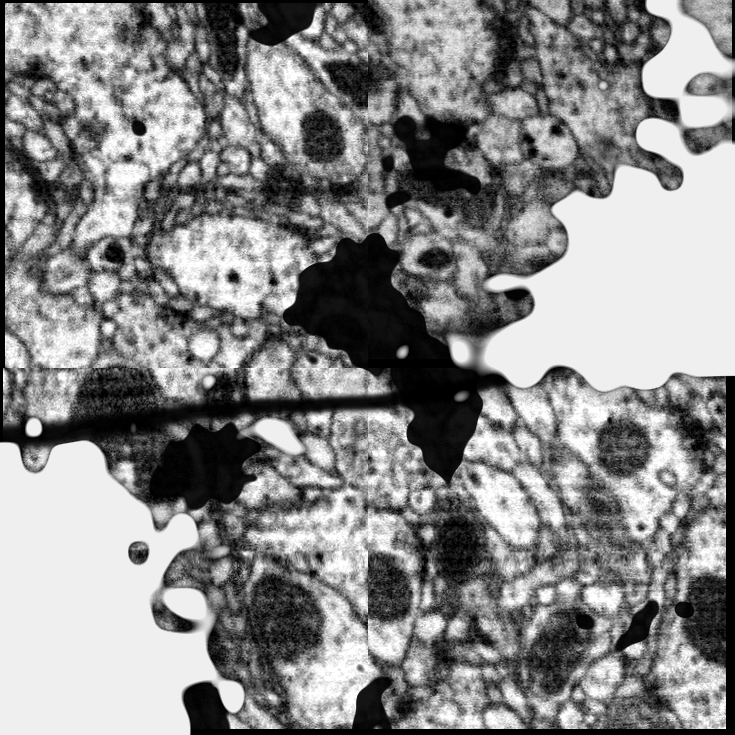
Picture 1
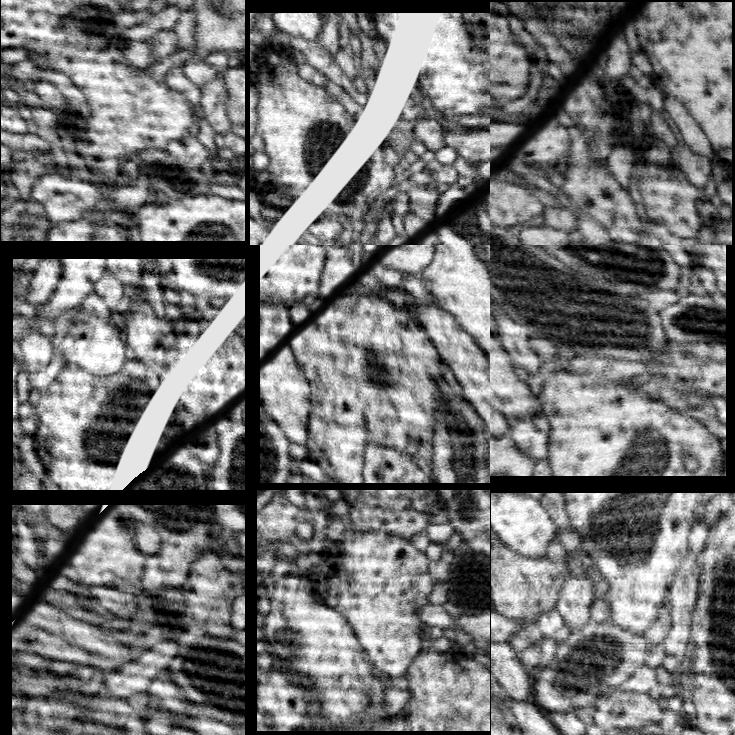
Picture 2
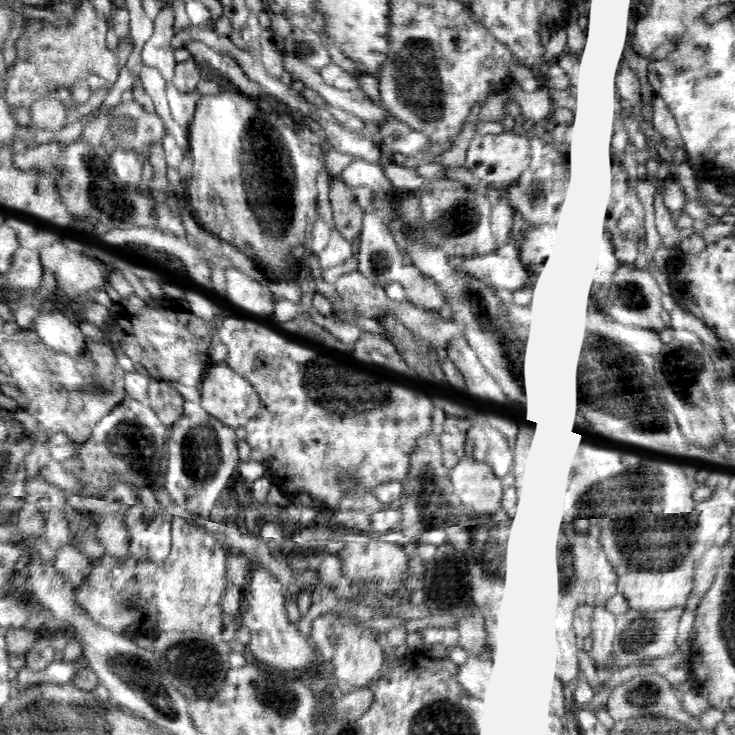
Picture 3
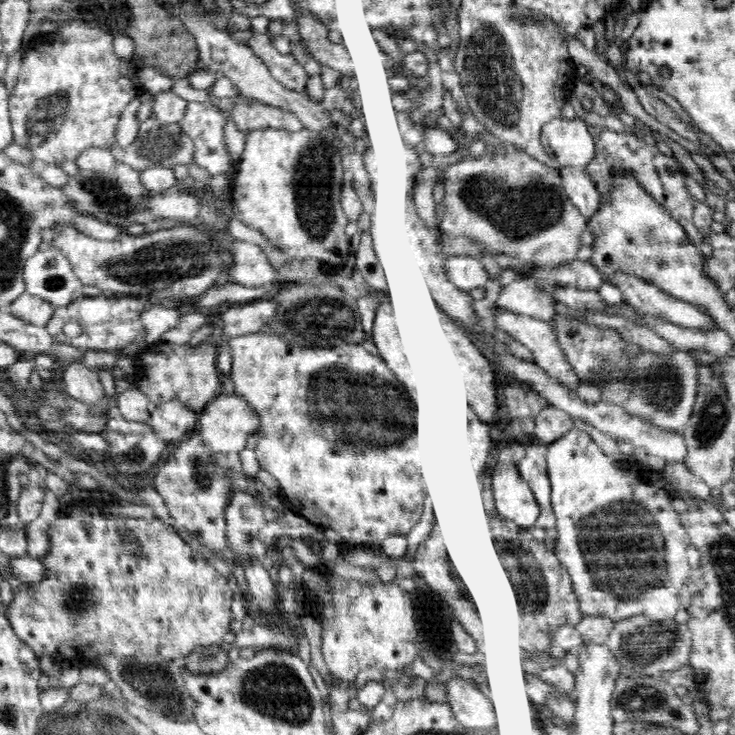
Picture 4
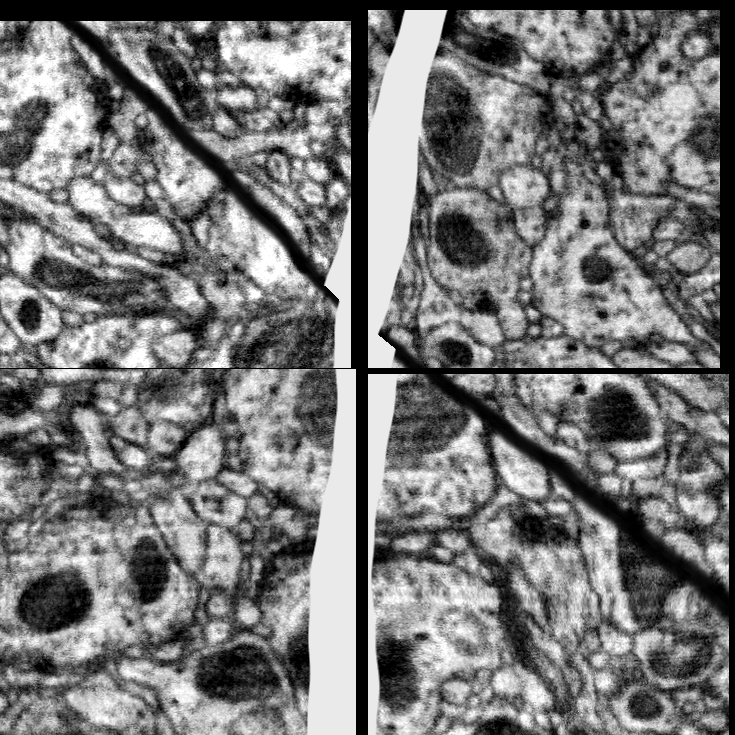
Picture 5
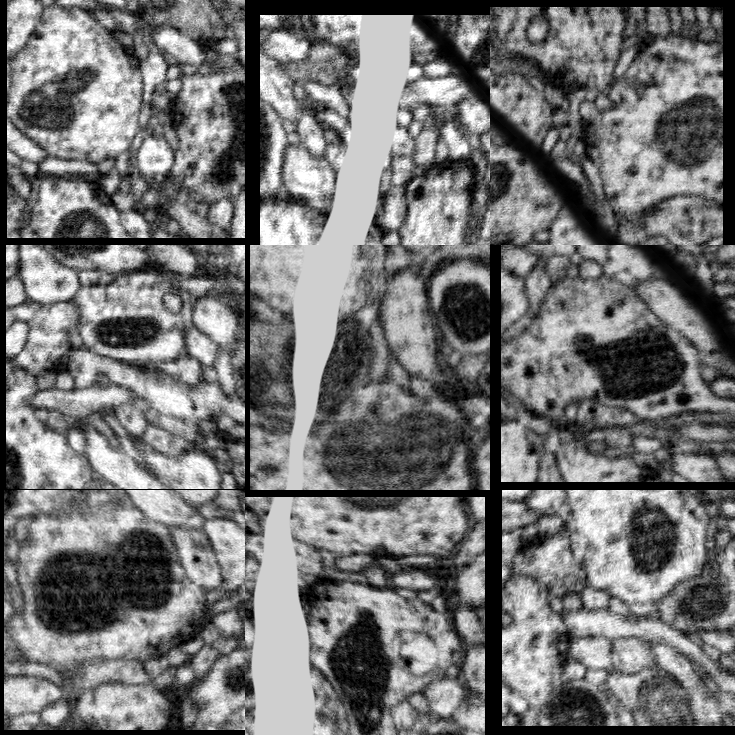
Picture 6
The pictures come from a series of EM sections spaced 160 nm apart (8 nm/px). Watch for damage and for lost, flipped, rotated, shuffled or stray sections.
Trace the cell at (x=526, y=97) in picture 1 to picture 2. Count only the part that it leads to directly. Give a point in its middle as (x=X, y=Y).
(x=485, y=146)

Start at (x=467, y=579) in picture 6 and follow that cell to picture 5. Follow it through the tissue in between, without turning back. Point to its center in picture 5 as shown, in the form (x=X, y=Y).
(x=533, y=603)

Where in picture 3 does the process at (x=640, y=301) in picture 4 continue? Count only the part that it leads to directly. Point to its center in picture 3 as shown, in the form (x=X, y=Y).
(x=506, y=273)

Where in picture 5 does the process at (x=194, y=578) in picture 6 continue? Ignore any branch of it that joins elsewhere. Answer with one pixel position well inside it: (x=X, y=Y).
(x=185, y=533)

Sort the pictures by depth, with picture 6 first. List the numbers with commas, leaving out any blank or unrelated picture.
6, 5, 4, 3, 2, 1

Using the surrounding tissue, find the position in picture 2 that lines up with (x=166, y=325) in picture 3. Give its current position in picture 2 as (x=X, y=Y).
(x=235, y=367)

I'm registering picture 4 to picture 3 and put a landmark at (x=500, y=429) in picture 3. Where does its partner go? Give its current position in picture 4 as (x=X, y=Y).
(x=548, y=452)

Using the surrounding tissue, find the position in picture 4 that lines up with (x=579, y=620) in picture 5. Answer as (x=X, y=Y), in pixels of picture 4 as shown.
(x=547, y=621)

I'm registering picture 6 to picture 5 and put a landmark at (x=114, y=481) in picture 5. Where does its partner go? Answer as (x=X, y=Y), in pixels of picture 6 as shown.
(x=100, y=464)

